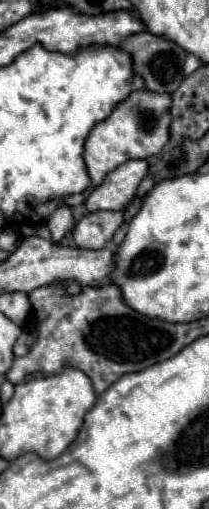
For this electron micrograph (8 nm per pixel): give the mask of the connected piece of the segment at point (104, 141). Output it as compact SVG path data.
M147 90L131 92L123 102L119 102L113 112L95 124L85 140L83 160L91 186L99 186L107 172L115 170L127 160L143 160L159 154L171 138L171 94L157 94Z

